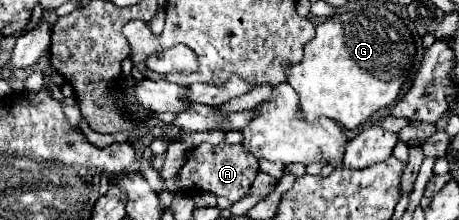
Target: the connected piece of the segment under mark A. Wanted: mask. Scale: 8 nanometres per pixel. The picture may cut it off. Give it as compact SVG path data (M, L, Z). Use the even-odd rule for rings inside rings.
M201 143L199 147L191 149L183 167L179 169L177 179L181 193L193 193L197 189L213 193L217 197L227 197L231 203L237 203L239 199L249 195L251 183L255 181L257 173L259 173L259 161L251 153L243 153L241 145Z

